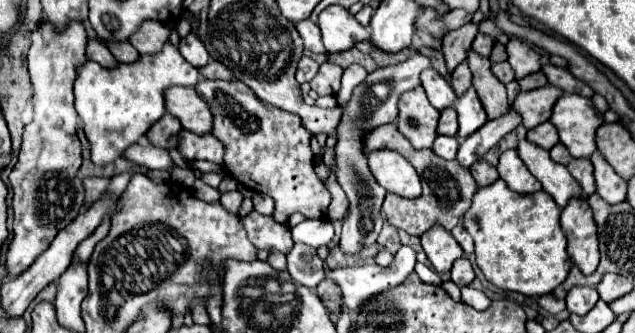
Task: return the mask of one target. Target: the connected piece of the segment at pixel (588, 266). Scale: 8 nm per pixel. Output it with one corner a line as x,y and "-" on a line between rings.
570,198
560,216
562,230
568,238
568,254
572,262
588,276
600,262
598,230
592,208
584,198

